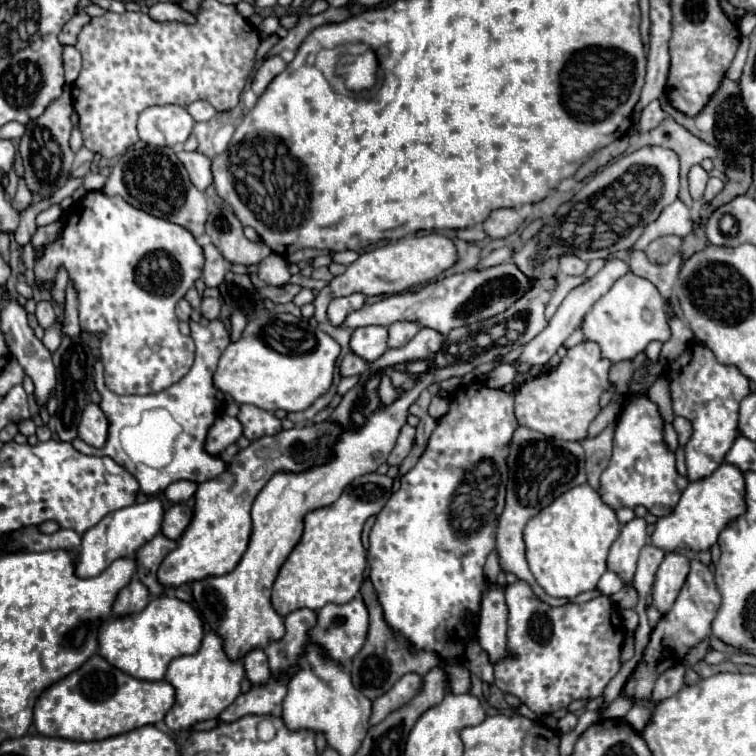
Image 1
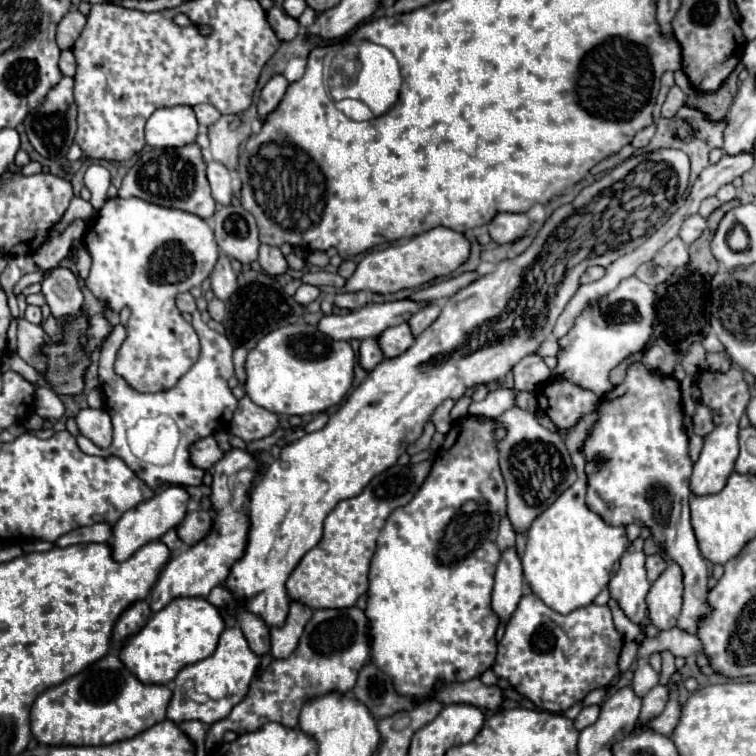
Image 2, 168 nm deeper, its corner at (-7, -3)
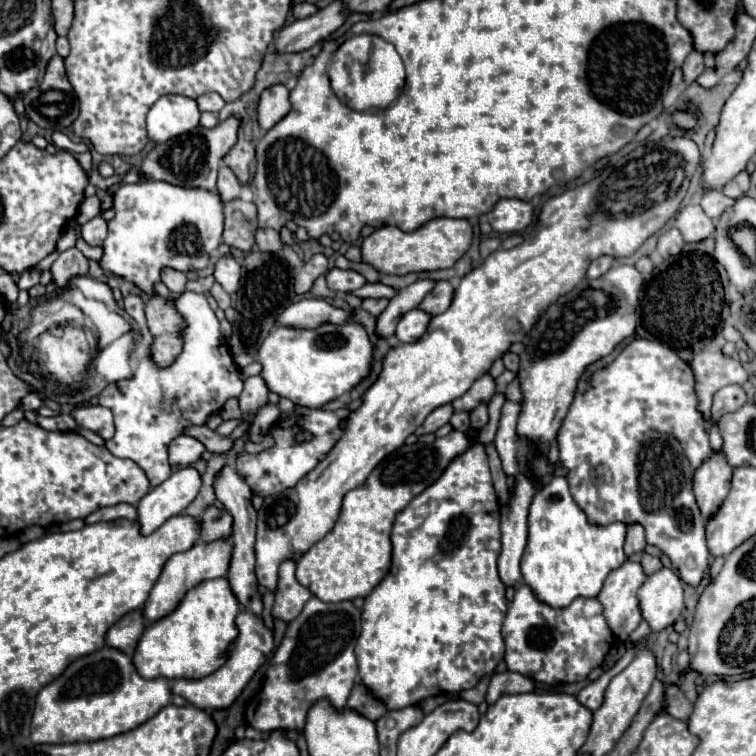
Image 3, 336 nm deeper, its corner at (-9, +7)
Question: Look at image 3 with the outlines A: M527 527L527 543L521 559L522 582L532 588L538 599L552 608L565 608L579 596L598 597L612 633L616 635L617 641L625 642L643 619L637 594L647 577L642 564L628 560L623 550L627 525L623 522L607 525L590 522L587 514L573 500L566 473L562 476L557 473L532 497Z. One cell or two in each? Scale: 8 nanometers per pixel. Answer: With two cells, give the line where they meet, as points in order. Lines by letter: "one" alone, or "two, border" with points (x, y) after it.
A: two, border (627, 559), (607, 574), (597, 596)

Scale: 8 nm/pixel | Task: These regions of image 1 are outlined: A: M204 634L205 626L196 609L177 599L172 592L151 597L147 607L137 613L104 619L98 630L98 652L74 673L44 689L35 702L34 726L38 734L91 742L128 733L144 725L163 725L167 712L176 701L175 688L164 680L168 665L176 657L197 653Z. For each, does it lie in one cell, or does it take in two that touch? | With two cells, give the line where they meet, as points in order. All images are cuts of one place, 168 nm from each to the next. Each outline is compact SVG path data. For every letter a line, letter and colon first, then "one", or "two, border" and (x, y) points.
A: two, border (97, 652), (111, 664), (136, 678), (163, 680)

